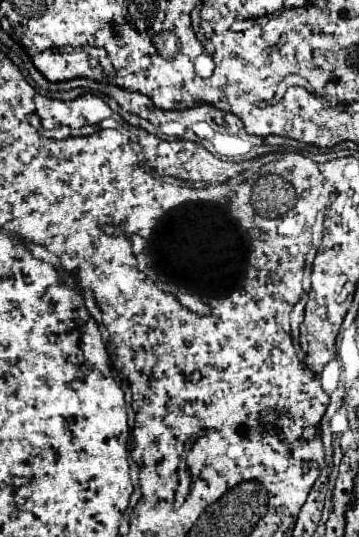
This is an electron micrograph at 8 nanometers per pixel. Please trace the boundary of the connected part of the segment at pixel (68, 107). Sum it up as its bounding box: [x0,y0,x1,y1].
[35,95,117,129]

